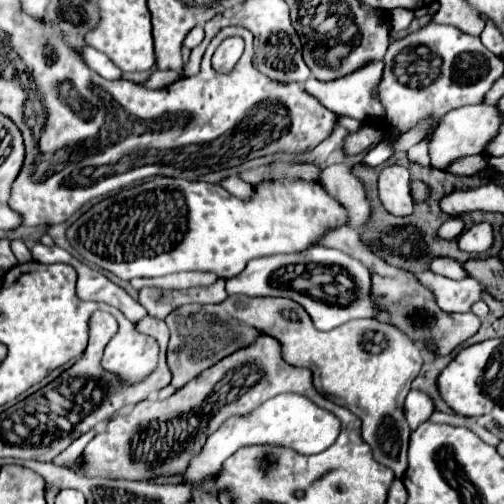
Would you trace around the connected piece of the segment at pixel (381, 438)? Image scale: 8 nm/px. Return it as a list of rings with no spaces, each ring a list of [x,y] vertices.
[[[230,296],[216,306],[180,306],[166,316],[166,324],[170,328],[166,360],[174,388],[184,386],[236,350],[254,344],[258,336],[274,336],[282,346],[284,362],[308,368],[314,388],[322,396],[348,408],[362,420],[362,438],[370,444],[374,458],[398,474],[406,470],[408,442],[404,442],[402,404],[410,390],[408,386],[422,368],[422,350],[394,326],[378,320],[352,320],[330,332],[320,332],[306,310],[300,304],[296,306],[294,300],[248,296]]]

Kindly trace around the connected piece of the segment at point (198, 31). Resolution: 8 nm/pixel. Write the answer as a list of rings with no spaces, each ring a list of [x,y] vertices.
[[[194,26],[194,28],[188,32],[188,36],[186,36],[186,40],[184,40],[184,46],[192,50],[192,48],[196,48],[196,46],[202,42],[202,38],[204,38],[202,26]]]

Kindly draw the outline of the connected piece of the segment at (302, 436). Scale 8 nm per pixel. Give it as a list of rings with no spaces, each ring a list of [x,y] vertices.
[[[280,394],[260,404],[248,416],[228,418],[220,426],[220,430],[216,430],[208,438],[204,450],[196,458],[192,458],[182,480],[188,484],[196,484],[206,476],[216,474],[228,456],[232,456],[238,448],[248,444],[278,444],[278,446],[288,446],[300,454],[318,454],[326,450],[330,444],[334,444],[338,434],[340,434],[340,420],[334,414],[322,410],[302,394]]]

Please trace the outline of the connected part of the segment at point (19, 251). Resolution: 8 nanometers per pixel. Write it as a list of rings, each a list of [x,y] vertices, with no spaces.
[[[12,240],[10,242],[12,250],[14,250],[14,256],[18,258],[18,262],[30,262],[32,256],[30,256],[30,250],[26,248],[26,244],[22,240]]]

